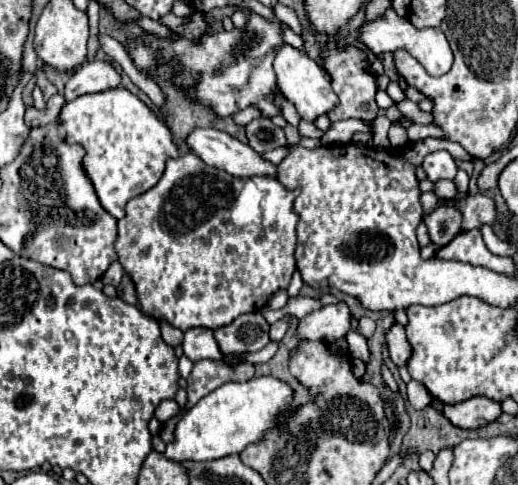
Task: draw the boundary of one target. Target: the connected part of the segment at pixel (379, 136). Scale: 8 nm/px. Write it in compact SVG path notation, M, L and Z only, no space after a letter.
M384 114L376 116L376 122L374 122L374 148L378 148L378 150L386 148L386 132L390 130L392 124L396 124L396 122L386 118Z

